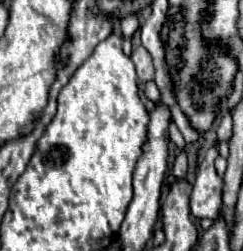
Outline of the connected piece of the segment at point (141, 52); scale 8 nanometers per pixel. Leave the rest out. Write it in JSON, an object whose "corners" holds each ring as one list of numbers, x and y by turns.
{"corners":[[143,45,137,47,137,49,131,53,131,59,133,59,133,63,135,63,139,81,147,83,147,81,153,81,153,79,155,79,155,67,153,67,151,55,149,55,149,51,147,51]]}

